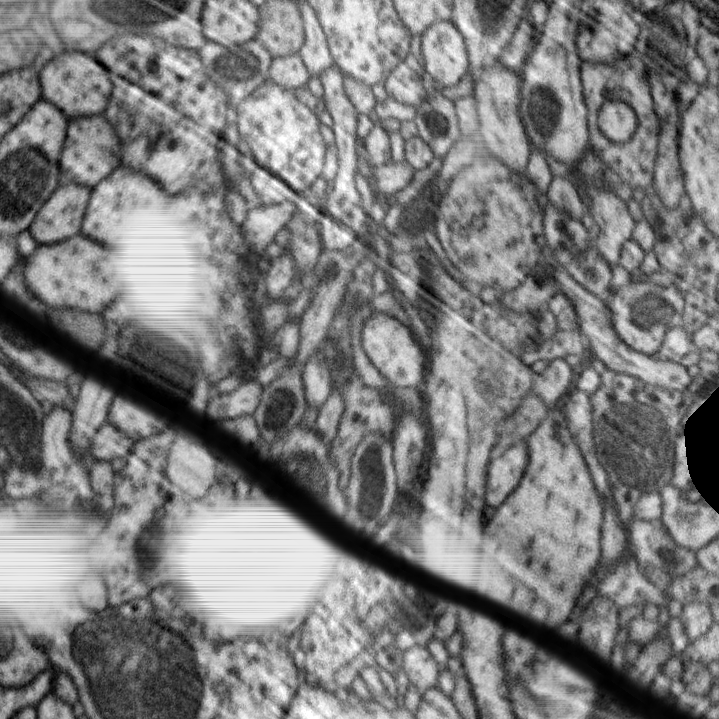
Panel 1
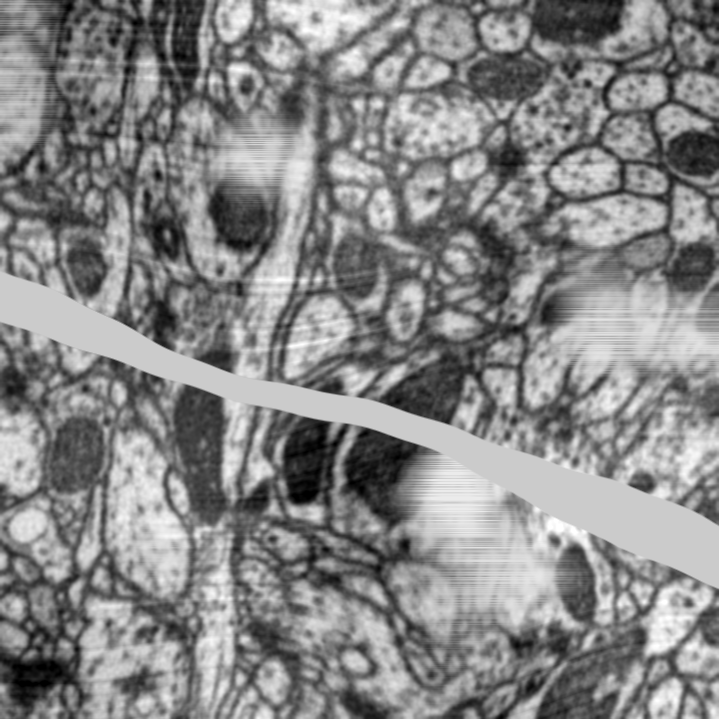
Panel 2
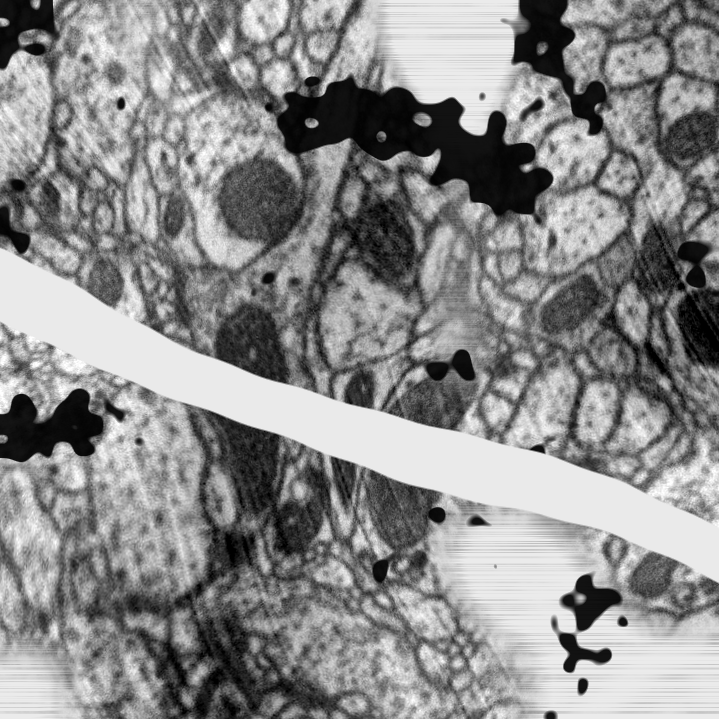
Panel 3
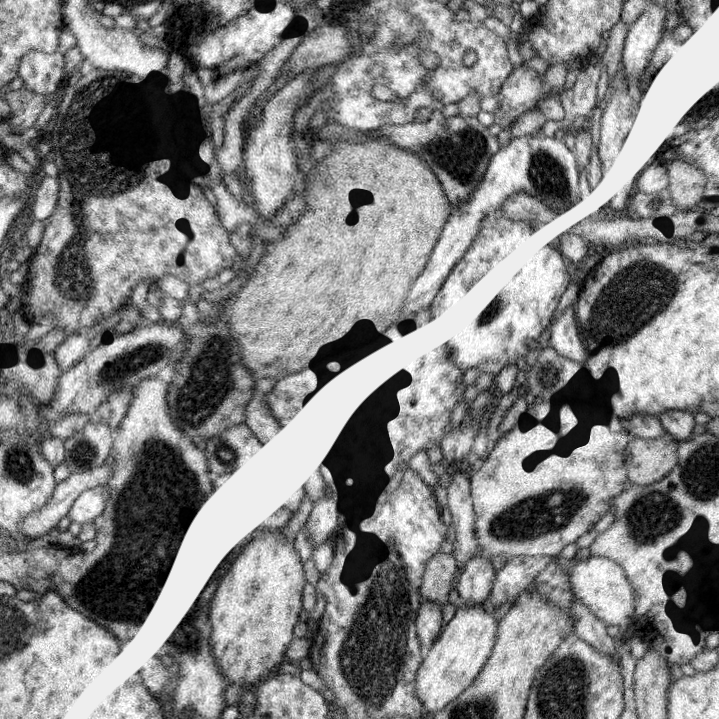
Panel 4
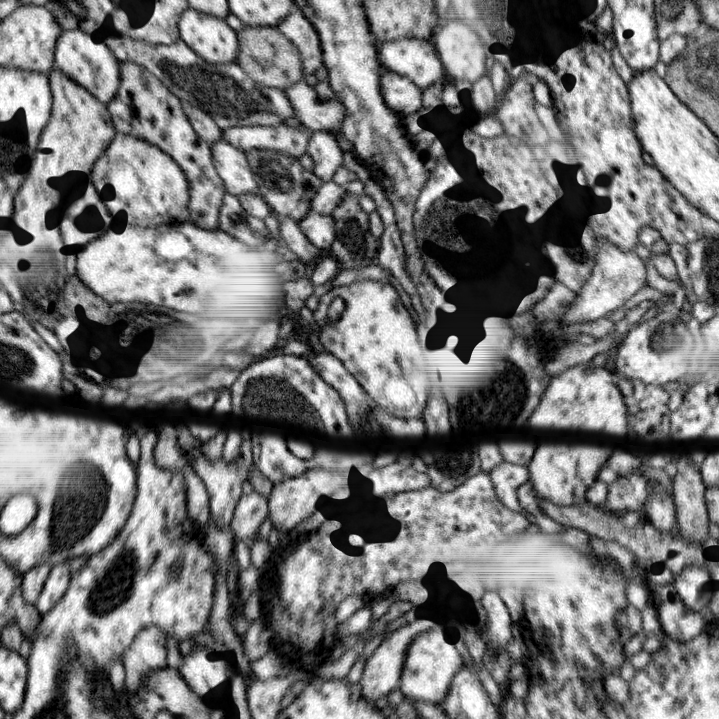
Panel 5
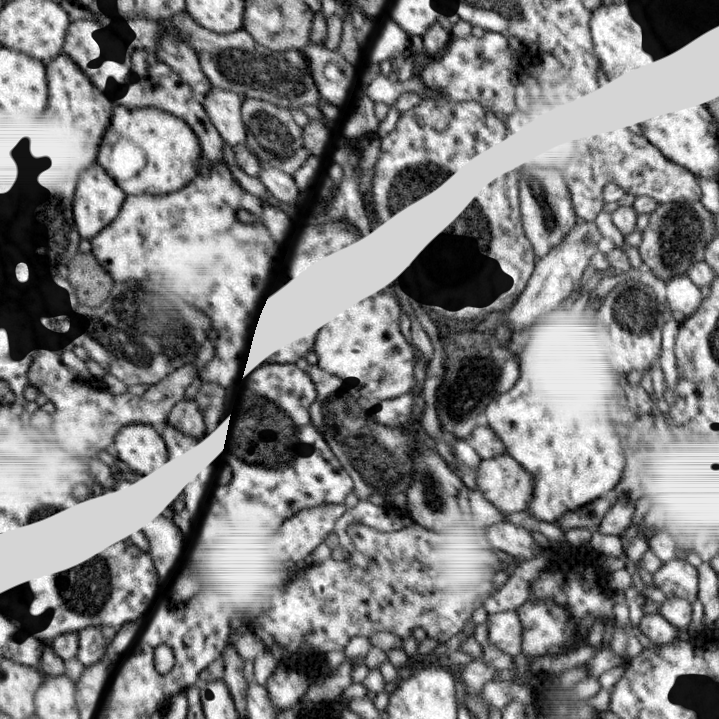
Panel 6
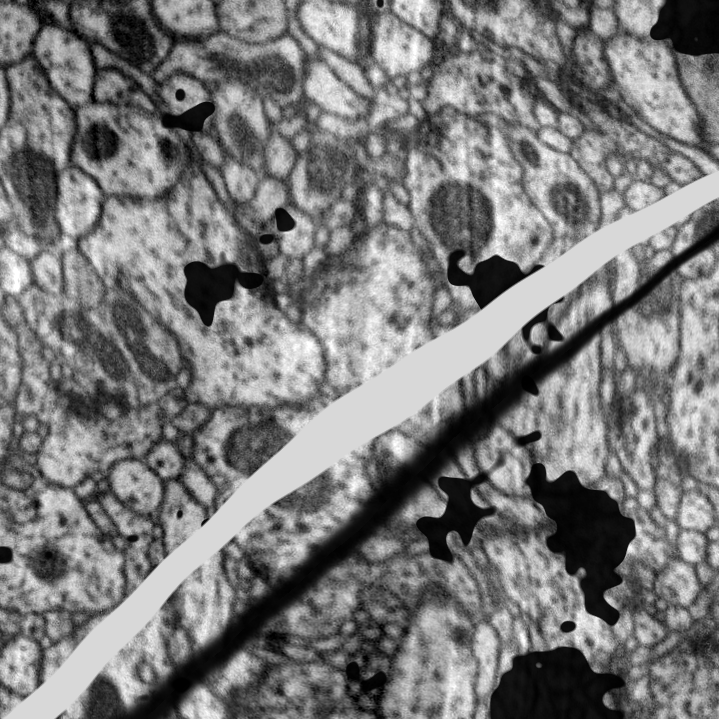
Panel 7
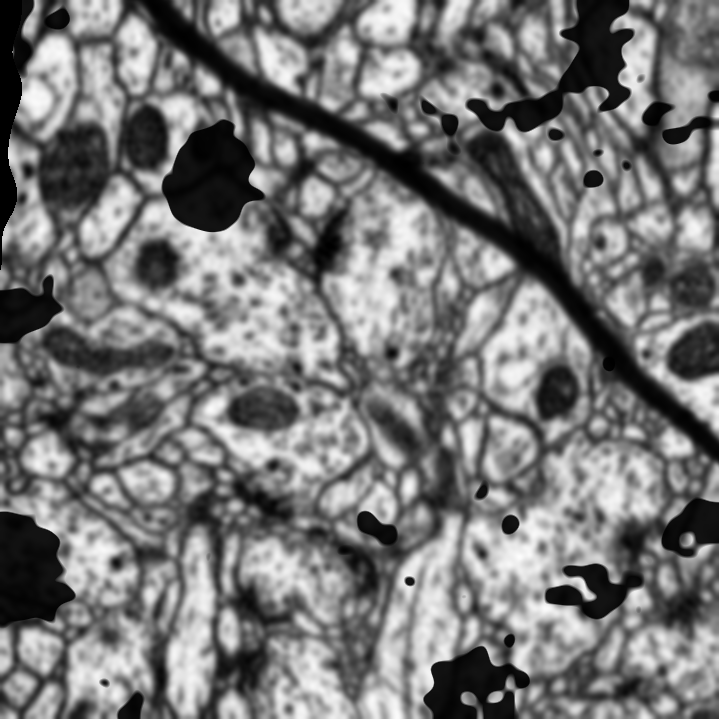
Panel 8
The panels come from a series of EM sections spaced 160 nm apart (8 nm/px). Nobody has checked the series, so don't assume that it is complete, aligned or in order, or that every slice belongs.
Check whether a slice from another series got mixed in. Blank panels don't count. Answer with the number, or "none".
4

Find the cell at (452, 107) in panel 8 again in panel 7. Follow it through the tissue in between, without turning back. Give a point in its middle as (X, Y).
(476, 83)

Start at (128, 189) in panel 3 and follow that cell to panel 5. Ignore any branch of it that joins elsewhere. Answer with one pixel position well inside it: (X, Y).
(622, 273)

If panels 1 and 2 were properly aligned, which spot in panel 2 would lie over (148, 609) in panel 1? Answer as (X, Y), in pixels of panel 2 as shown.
(574, 636)

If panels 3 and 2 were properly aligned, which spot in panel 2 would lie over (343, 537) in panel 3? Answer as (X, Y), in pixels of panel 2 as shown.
(310, 507)

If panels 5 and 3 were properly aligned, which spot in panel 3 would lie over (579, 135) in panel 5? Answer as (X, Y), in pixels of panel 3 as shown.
(135, 88)

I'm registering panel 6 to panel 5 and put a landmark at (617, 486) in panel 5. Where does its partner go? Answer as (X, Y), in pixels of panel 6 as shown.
(612, 534)

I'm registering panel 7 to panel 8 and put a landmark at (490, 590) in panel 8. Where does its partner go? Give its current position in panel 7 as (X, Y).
(504, 583)

